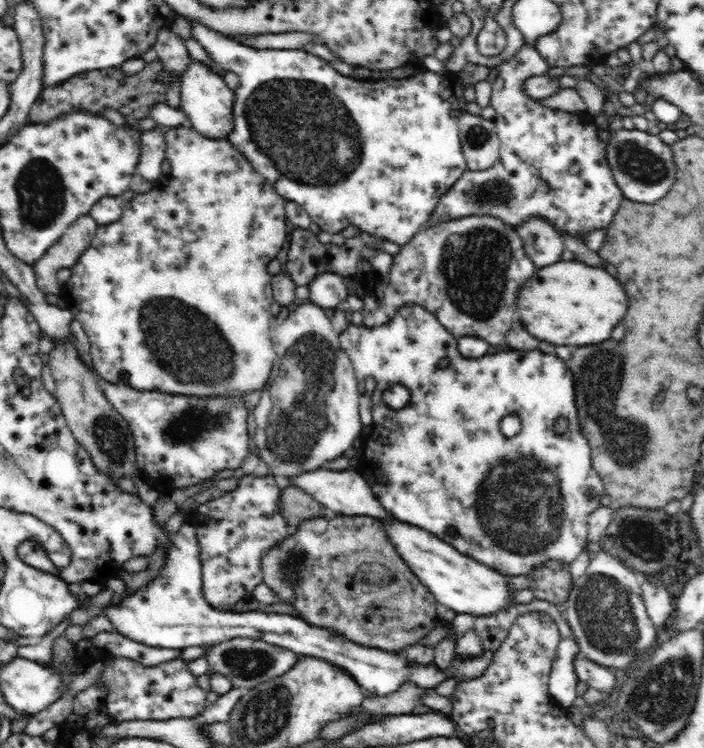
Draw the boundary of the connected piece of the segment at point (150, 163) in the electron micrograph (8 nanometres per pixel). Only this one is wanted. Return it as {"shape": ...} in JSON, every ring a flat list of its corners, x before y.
{"shape":[[164,127,153,128,140,134,140,158,136,171,149,181,162,176,162,162,165,158]]}

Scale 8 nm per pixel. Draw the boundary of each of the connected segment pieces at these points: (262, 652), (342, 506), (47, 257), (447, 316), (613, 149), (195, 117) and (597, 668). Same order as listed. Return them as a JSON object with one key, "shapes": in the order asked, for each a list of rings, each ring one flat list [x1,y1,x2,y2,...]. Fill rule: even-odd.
{"shapes":[[[234,637,215,645,208,645,205,655,211,670,224,675,230,680,233,688,244,691,256,688,258,684,268,682,272,678,282,677,300,658,303,658,303,655,292,650,268,643,264,639,248,637]],[[317,469,300,477,288,479,286,481,280,481,282,485,296,485,304,491,306,491,316,502,319,502,321,506,330,514,342,514,342,515,364,515,374,517,375,519,385,520,385,522,394,522,396,518,394,515,388,513,380,499,372,493,368,481,366,481,355,470,343,470,334,472,332,470]],[[89,215,80,216,68,226,58,243,53,244,34,264,36,283,42,293,60,294,57,272,63,268,70,269,78,262,82,252,92,243,98,226]],[[472,216,460,220,457,218,456,221,443,221,436,227,425,226,393,256,389,277,378,277,376,284,367,286,365,277,370,273,359,275,359,284,364,289,364,296,361,298,364,308,360,311,363,314,362,325,366,328,376,328,388,322,400,306,420,305,432,312,455,338,472,336,490,344,502,344,512,320,516,318,516,294,520,286,526,284,526,278,530,278,534,272,536,266,532,264,532,260,526,258,523,241,519,235,516,236,514,227,496,218]],[[619,126,612,128,609,140,606,141,606,158,610,163,616,185,622,189,624,197,633,202,658,203,669,194,676,182,676,165,671,145,666,145,658,135,635,128,632,130]],[[193,59,181,74,179,81,181,96,179,107,188,115,187,125,208,138,227,140,234,126,235,92,226,85,223,76,214,72,208,64]],[[578,656,574,657,573,665,576,677,589,685,590,688,596,688,599,692,609,694,612,697,618,690,615,688,615,676,608,667,580,659]]]}

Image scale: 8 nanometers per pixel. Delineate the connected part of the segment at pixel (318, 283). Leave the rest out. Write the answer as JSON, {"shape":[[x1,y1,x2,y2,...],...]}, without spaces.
{"shape":[[324,272,316,276,307,286,309,288,307,302,329,311,341,306,348,296,344,277,336,272]]}

